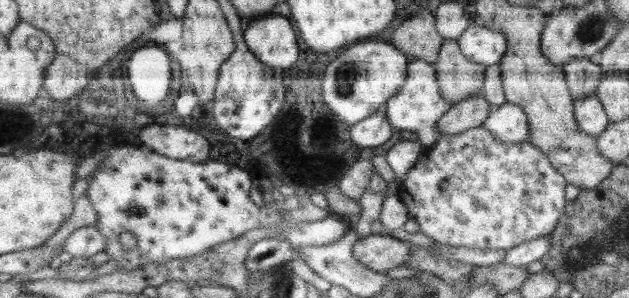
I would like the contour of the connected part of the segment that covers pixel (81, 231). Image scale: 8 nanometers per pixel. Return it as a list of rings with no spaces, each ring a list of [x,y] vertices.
[[[95,225],[80,227],[68,235],[63,244],[63,251],[70,253],[75,258],[88,259],[93,255],[103,252],[105,238]]]

